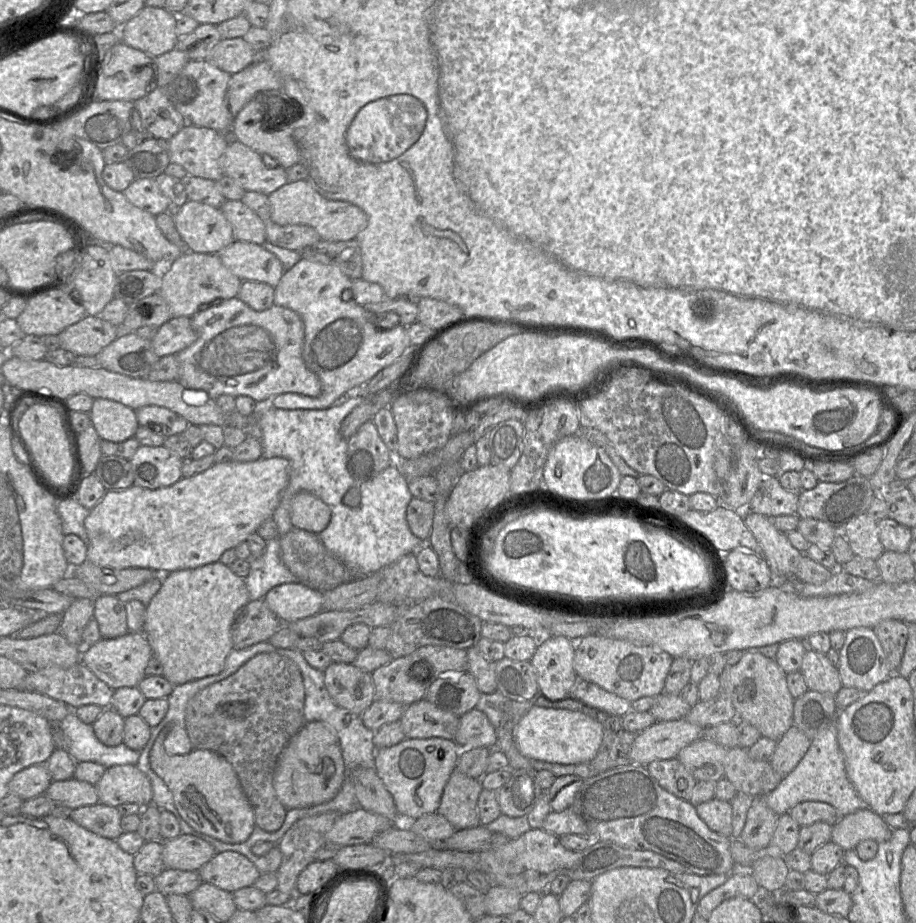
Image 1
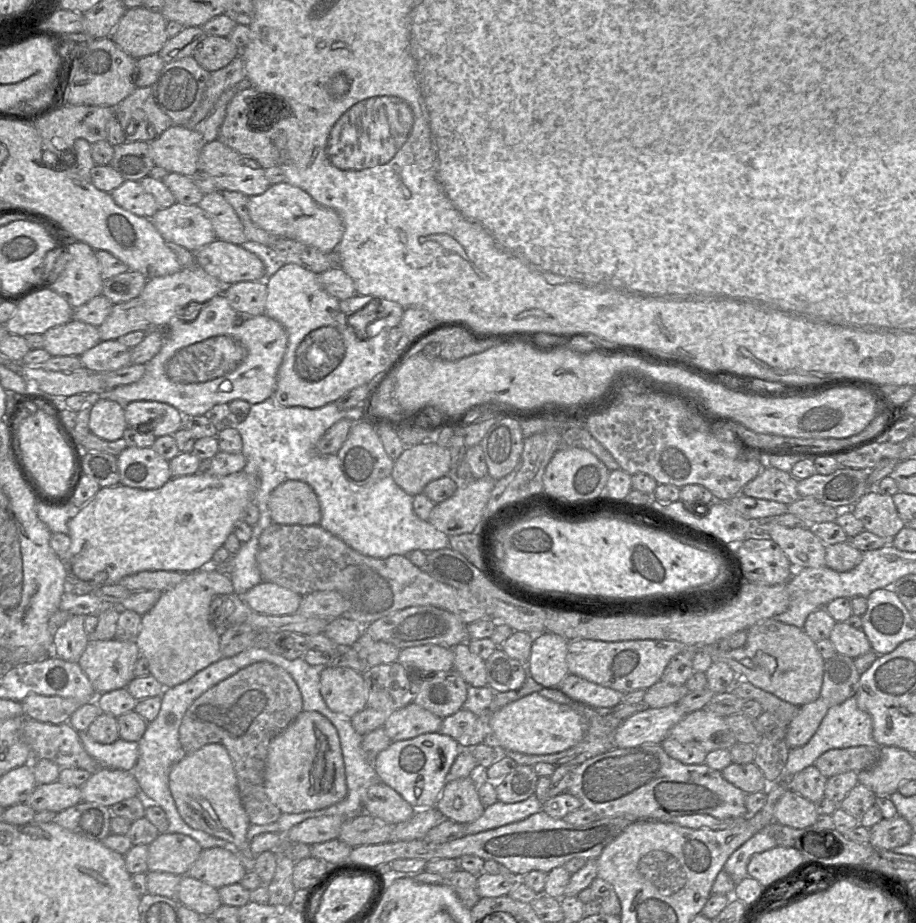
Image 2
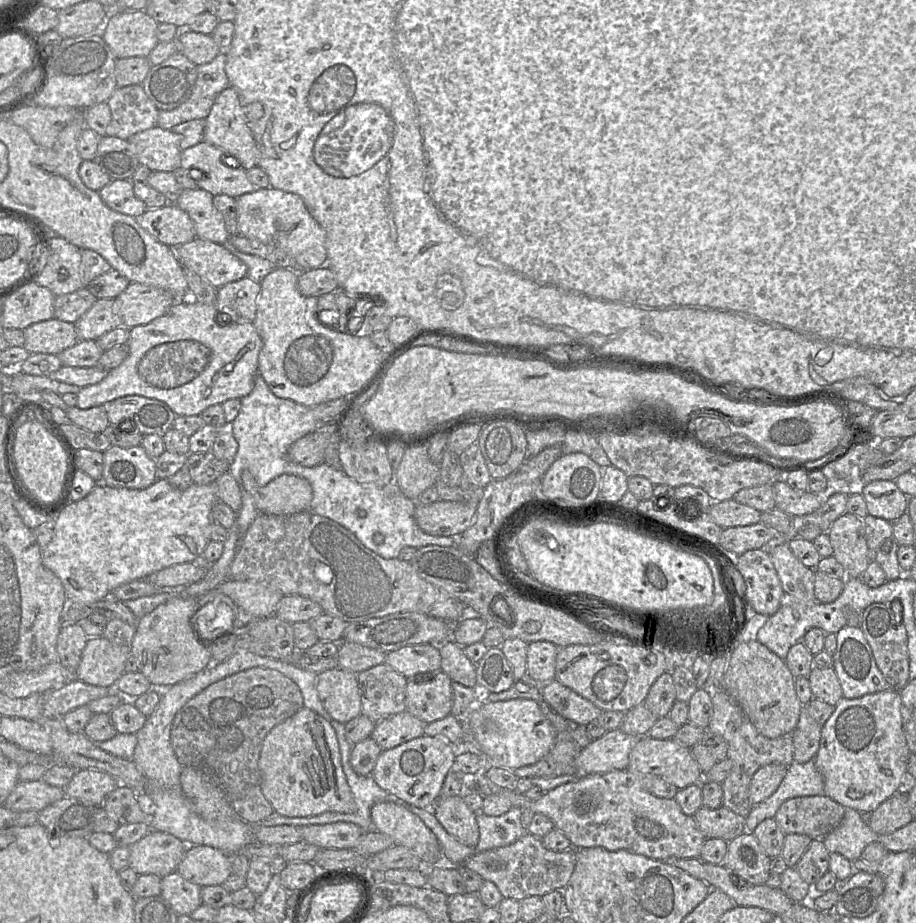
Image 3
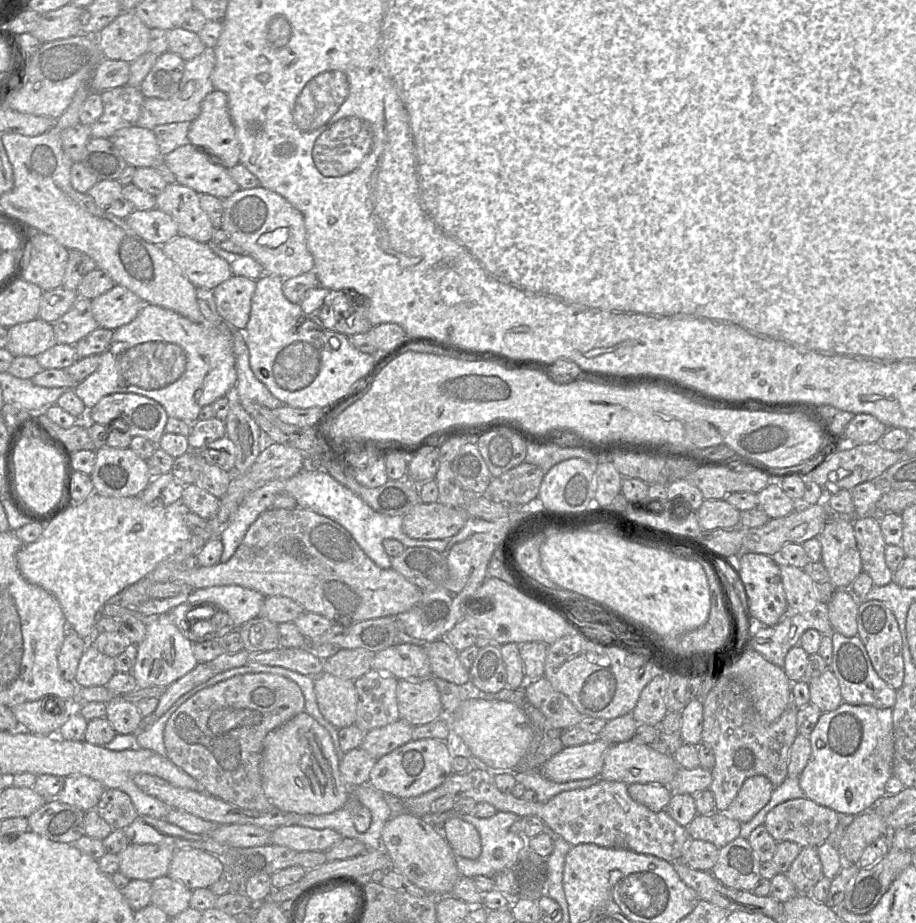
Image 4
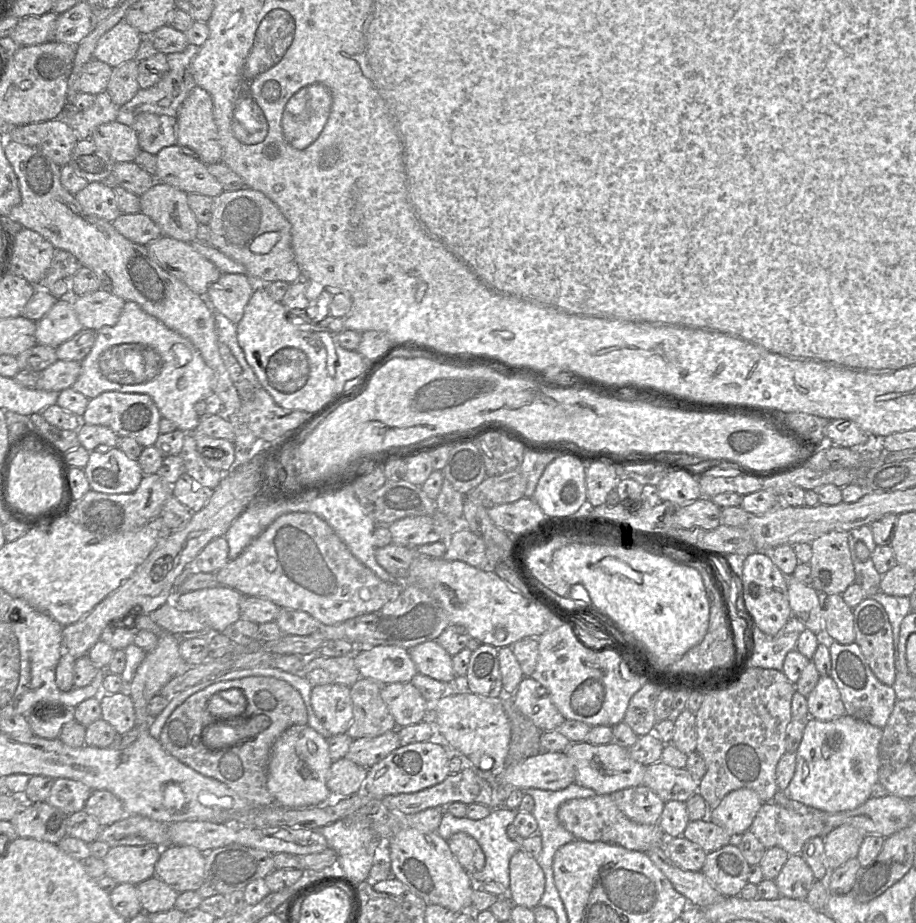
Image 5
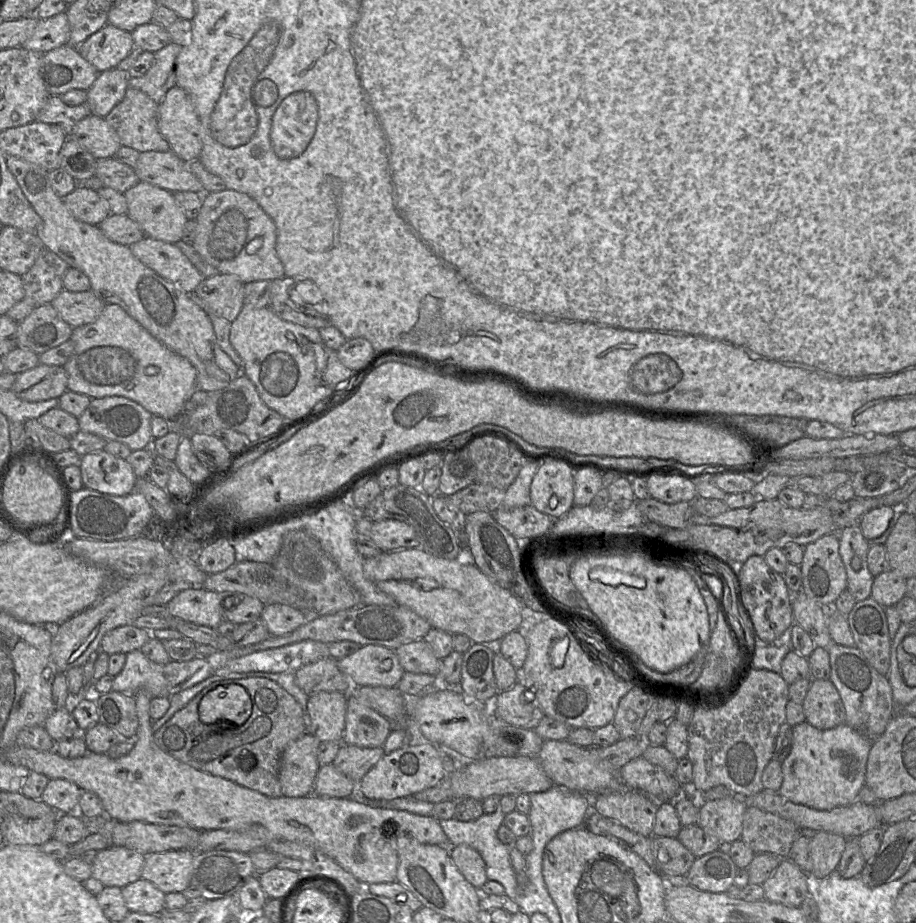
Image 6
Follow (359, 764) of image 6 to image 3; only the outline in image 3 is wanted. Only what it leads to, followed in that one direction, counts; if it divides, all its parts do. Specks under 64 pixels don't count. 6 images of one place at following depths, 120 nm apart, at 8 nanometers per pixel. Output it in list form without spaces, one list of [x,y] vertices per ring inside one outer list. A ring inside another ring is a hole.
[[[404,711],[375,722],[370,737],[387,750],[424,735],[426,724]]]

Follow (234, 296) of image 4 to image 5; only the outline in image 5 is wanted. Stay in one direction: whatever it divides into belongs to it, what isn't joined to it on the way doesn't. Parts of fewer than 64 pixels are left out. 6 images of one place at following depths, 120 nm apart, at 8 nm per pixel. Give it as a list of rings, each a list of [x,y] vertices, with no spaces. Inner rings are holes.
[[[222,273],[219,279],[209,286],[204,297],[214,311],[223,314],[231,322],[237,324],[243,317],[245,307],[247,306],[255,287],[256,283],[246,273]]]

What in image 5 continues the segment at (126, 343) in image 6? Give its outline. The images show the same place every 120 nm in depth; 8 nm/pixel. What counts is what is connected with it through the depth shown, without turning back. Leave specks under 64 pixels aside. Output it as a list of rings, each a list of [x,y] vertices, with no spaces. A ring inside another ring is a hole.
[[[126,301],[117,323],[96,331],[95,343],[88,355],[81,361],[80,375],[71,388],[88,399],[93,399],[107,391],[147,394],[155,402],[162,418],[174,422],[178,430],[192,433],[200,422],[194,406],[198,401],[205,400],[214,393],[212,378],[213,370],[187,338],[147,314],[137,303]]]

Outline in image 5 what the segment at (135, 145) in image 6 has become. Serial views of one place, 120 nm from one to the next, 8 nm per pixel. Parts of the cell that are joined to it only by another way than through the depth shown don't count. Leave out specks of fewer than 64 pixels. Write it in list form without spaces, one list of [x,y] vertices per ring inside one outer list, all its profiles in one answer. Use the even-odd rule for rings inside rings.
[[[140,113],[131,127],[135,130],[140,149],[156,155],[163,148],[177,144],[176,117]]]

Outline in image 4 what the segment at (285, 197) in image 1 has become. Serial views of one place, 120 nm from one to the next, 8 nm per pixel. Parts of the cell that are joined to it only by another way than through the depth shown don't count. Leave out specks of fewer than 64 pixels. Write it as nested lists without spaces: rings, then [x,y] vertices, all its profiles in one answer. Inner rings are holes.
[[[258,186],[239,189],[223,200],[221,229],[244,254],[259,262],[264,274],[285,278],[314,270],[314,258],[307,246],[303,214],[278,193]]]

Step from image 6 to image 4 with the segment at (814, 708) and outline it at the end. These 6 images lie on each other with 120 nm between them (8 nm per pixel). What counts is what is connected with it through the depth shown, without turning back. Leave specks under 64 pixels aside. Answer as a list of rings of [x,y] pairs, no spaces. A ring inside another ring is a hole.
[[[830,669],[814,678],[809,683],[809,689],[810,703],[822,713],[834,711],[843,703],[838,680]]]

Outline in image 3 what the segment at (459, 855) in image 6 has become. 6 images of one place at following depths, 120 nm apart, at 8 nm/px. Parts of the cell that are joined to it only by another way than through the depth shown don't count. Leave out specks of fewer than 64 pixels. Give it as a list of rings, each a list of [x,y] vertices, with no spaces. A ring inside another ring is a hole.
[[[460,795],[439,798],[430,808],[443,828],[460,843],[474,847],[479,841],[479,827],[476,814],[468,808]]]

